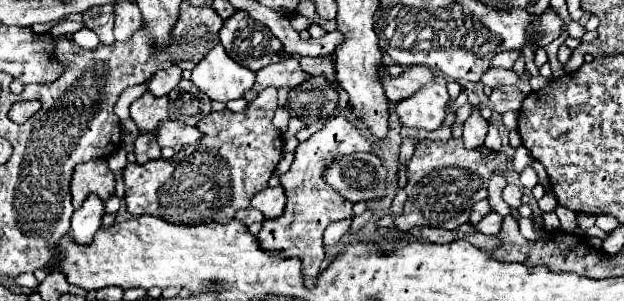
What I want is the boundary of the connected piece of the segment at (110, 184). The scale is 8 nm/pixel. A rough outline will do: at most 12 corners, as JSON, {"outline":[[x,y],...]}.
{"outline":[[108,161],[76,165],[70,193],[74,209],[90,193],[106,203],[116,193]]}

